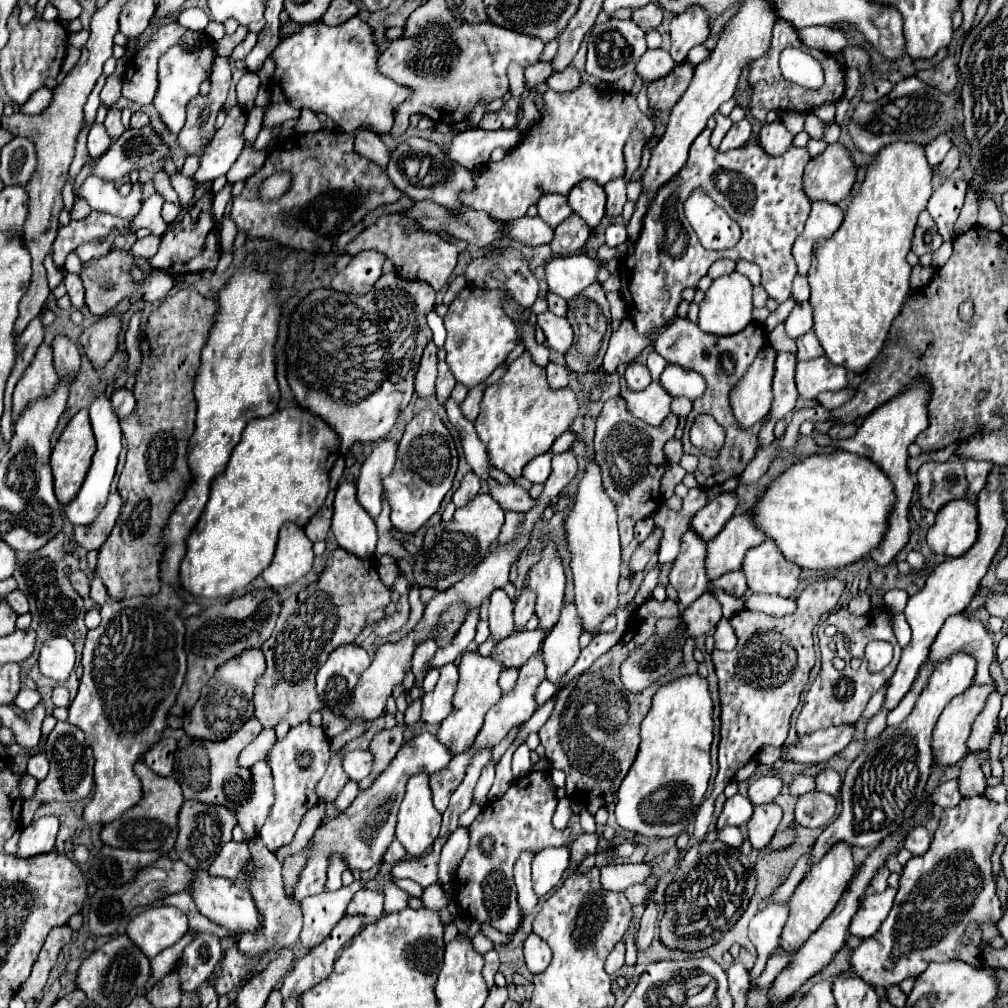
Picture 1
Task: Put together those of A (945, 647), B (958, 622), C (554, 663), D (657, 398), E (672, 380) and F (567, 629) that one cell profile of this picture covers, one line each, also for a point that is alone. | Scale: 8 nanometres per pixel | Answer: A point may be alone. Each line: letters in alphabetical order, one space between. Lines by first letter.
A B
C F
D
E

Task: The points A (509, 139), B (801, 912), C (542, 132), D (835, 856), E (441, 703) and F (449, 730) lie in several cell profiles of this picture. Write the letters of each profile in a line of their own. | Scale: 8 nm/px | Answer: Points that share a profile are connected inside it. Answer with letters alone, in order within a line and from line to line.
A
B D
C
E
F

